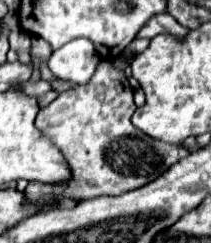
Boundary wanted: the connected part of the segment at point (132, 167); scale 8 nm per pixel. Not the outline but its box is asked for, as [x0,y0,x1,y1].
[25,60,179,210]

